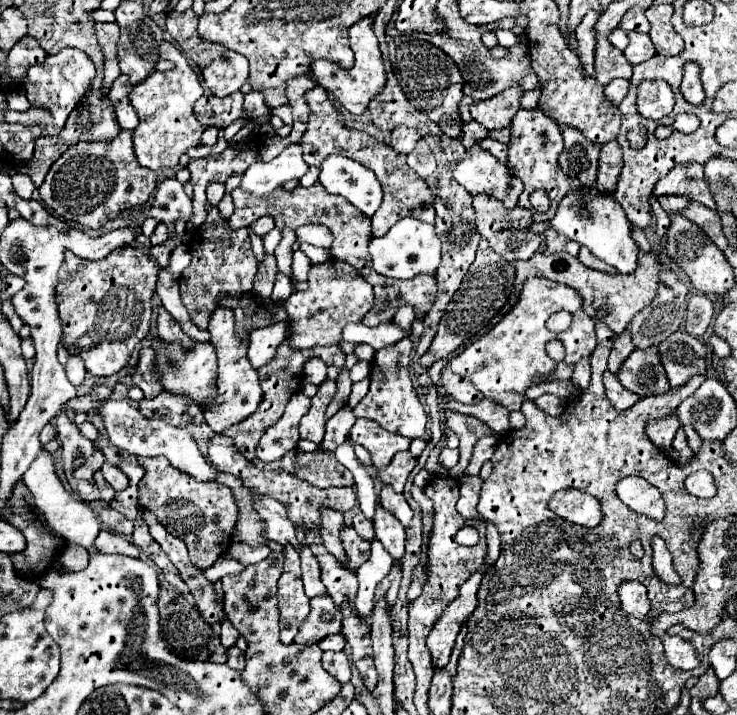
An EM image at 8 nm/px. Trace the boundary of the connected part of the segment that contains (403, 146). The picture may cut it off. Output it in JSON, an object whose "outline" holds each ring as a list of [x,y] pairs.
{"outline":[[[400,126],[400,128],[394,128],[392,130],[392,140],[390,140],[390,146],[400,152],[400,154],[410,154],[414,144],[418,142],[420,134],[414,130],[414,128],[406,128],[406,126]]]}

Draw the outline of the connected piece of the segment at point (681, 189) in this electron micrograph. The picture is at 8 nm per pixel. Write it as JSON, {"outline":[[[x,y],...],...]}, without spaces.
{"outline":[[[698,163],[678,164],[656,184],[652,196],[686,196],[688,200],[702,202],[704,206],[716,206],[710,188],[706,184],[704,166]]]}

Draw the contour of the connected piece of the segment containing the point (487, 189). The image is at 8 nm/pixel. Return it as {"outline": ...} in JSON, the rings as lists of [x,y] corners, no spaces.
{"outline":[[[476,142],[464,152],[464,160],[454,166],[454,178],[470,190],[470,194],[484,192],[498,200],[508,200],[514,208],[522,192],[522,182],[506,172],[506,166]]]}

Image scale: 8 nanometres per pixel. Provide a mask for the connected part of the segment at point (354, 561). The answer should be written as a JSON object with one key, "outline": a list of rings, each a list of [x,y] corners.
{"outline":[[[344,526],[340,530],[340,540],[342,540],[342,548],[344,548],[346,558],[348,558],[346,568],[350,572],[356,572],[370,556],[370,542],[360,540],[360,536],[356,536],[356,530],[348,528],[348,526]]]}

